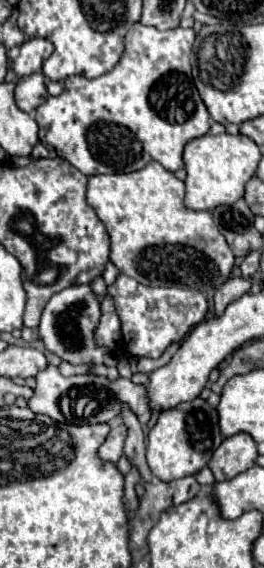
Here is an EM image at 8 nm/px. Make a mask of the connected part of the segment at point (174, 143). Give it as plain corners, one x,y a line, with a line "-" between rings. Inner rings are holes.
136,22
124,38
124,54
112,72
92,80
86,76
68,76
64,82
64,92
60,96
46,98
46,102
36,108
40,140
54,146
60,158
68,160
86,176
136,172
152,160
160,162
166,170
176,172
184,166
184,144
192,138
208,134
210,130
210,114
198,96
190,72
194,38
196,32
192,28
184,30
178,26
174,30
160,32
154,26

